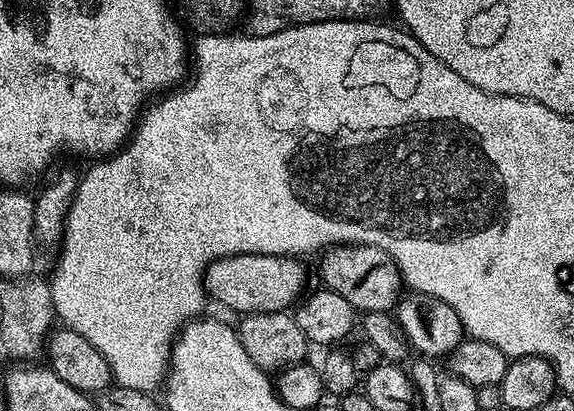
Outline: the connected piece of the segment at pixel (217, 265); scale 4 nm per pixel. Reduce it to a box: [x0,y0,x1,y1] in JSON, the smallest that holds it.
[206,256,306,314]

